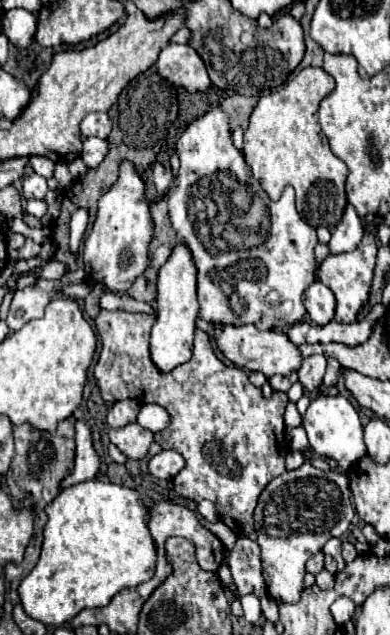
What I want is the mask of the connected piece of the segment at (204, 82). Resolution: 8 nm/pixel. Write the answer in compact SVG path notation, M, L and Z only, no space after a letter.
M166 45L160 51L156 67L160 77L174 87L184 87L188 93L206 93L212 85L202 59L190 49L190 45Z

